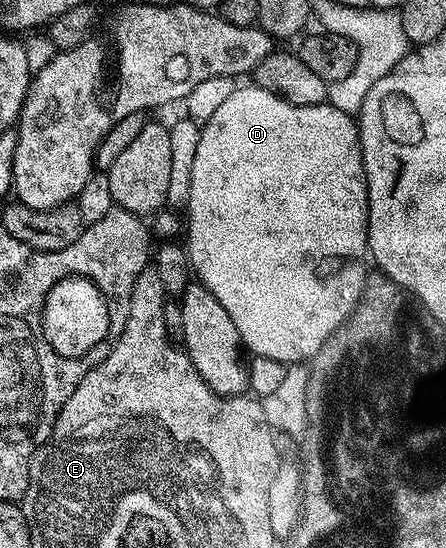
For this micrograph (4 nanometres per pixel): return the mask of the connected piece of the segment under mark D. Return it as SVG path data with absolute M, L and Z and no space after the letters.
M255 86L234 89L233 92L209 114L208 121L203 121L200 129L200 137L198 138L198 154L194 154L194 170L190 178L190 198L186 205L186 211L188 211L188 216L186 212L186 236L188 232L186 251L188 253L188 263L191 271L194 273L195 279L199 281L199 283L206 285L210 290L210 294L214 294L214 298L218 298L218 302L222 302L226 314L230 314L231 320L234 321L234 326L238 326L241 345L243 345L252 356L274 358L286 366L310 361L312 357L318 354L318 350L322 349L322 344L344 324L345 320L348 319L354 310L355 304L359 302L359 296L363 292L364 284L367 282L370 273L370 253L368 251L368 183L366 182L366 174L364 173L364 159L362 158L362 150L360 149L360 130L357 121L353 119L349 113L338 110L334 105L325 102L315 104L314 106L294 106L290 102L286 102L282 98L278 98L274 94L270 94L266 90Z

